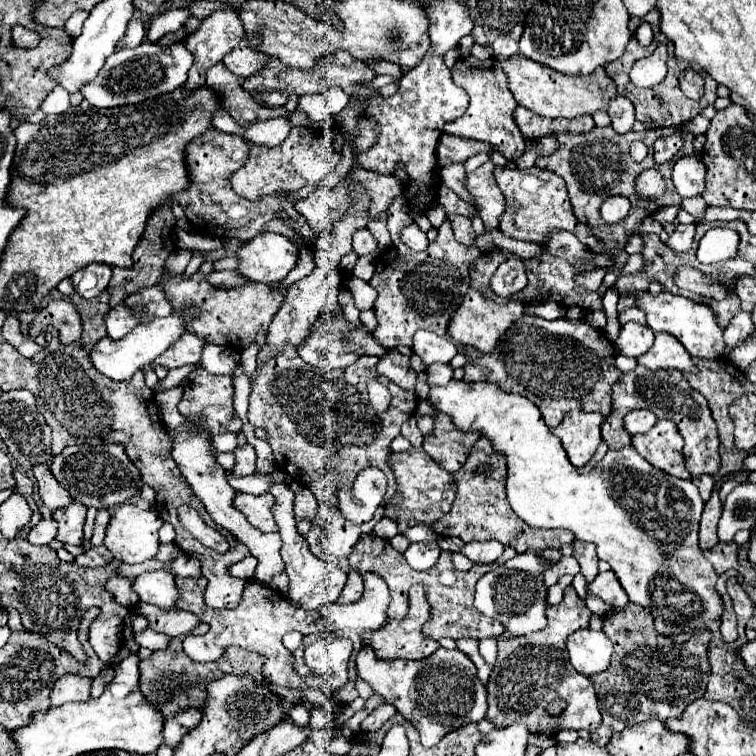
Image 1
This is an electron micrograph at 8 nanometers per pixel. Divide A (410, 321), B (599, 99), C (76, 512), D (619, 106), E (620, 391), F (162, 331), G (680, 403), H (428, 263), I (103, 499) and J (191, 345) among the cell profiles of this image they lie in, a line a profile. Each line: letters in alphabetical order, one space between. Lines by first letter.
A H
B
C
D
E G
F
I
J

